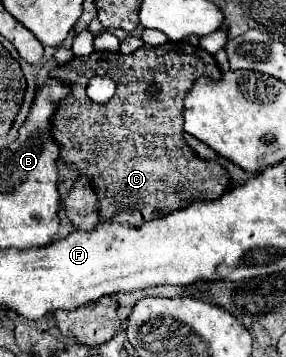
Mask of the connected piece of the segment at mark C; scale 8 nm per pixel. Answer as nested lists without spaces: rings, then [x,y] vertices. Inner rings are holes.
[[[168,42],[168,44],[156,46],[156,48],[142,46],[142,48],[138,48],[136,52],[128,54],[128,56],[126,56],[126,54],[120,54],[120,52],[116,52],[116,54],[110,54],[110,52],[92,52],[92,54],[88,54],[88,56],[84,56],[84,58],[72,58],[68,64],[62,64],[62,66],[56,66],[56,68],[50,70],[48,78],[58,78],[60,82],[64,82],[66,86],[72,88],[72,92],[70,92],[66,98],[62,98],[62,100],[58,102],[58,108],[56,108],[54,114],[52,114],[52,120],[50,120],[50,124],[52,124],[52,138],[54,138],[54,142],[56,142],[58,148],[60,148],[60,158],[64,160],[64,164],[70,166],[70,168],[76,172],[76,176],[86,176],[86,178],[90,180],[90,184],[92,184],[92,188],[94,188],[94,192],[96,192],[96,196],[98,196],[100,222],[118,222],[118,224],[128,224],[128,226],[136,226],[136,228],[138,228],[138,226],[142,226],[142,224],[148,222],[148,220],[156,220],[156,218],[160,218],[160,216],[164,216],[164,214],[172,214],[172,212],[176,212],[176,210],[180,210],[180,208],[186,208],[188,204],[194,204],[194,202],[216,200],[216,198],[220,198],[220,196],[226,192],[226,188],[228,188],[228,184],[230,184],[230,178],[228,178],[226,168],[222,168],[222,166],[216,164],[216,162],[206,162],[206,160],[198,158],[198,156],[194,154],[194,150],[192,150],[188,144],[184,144],[182,134],[172,134],[172,132],[170,132],[170,102],[182,102],[184,96],[190,92],[190,88],[192,88],[192,84],[194,84],[194,80],[196,80],[198,76],[208,76],[208,78],[212,76],[214,80],[218,80],[218,78],[222,78],[222,72],[220,72],[220,68],[218,68],[214,56],[210,56],[208,52],[204,52],[204,50],[198,48],[198,46],[196,46],[196,54],[194,54],[194,46],[184,44],[184,42]],[[92,76],[108,76],[108,78],[114,80],[114,84],[116,84],[116,94],[114,94],[106,104],[96,104],[96,102],[92,102],[92,100],[86,96],[86,84],[88,84],[88,80],[90,80]],[[140,100],[146,100],[146,110],[144,110],[144,102],[142,102],[142,124],[140,124]]]

